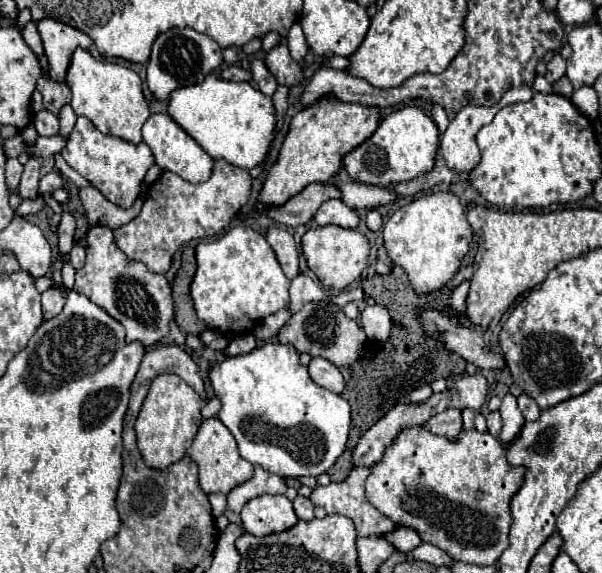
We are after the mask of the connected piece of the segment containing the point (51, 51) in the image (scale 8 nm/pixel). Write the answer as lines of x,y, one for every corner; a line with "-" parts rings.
51,18
41,20
37,24
37,28
39,28
41,40
43,40
45,54
49,58
49,74
51,74
51,78
57,78
57,80
65,78
73,52
77,48
89,50
89,46
93,44
91,38
87,34
83,34
81,30
77,30
73,26
65,26

